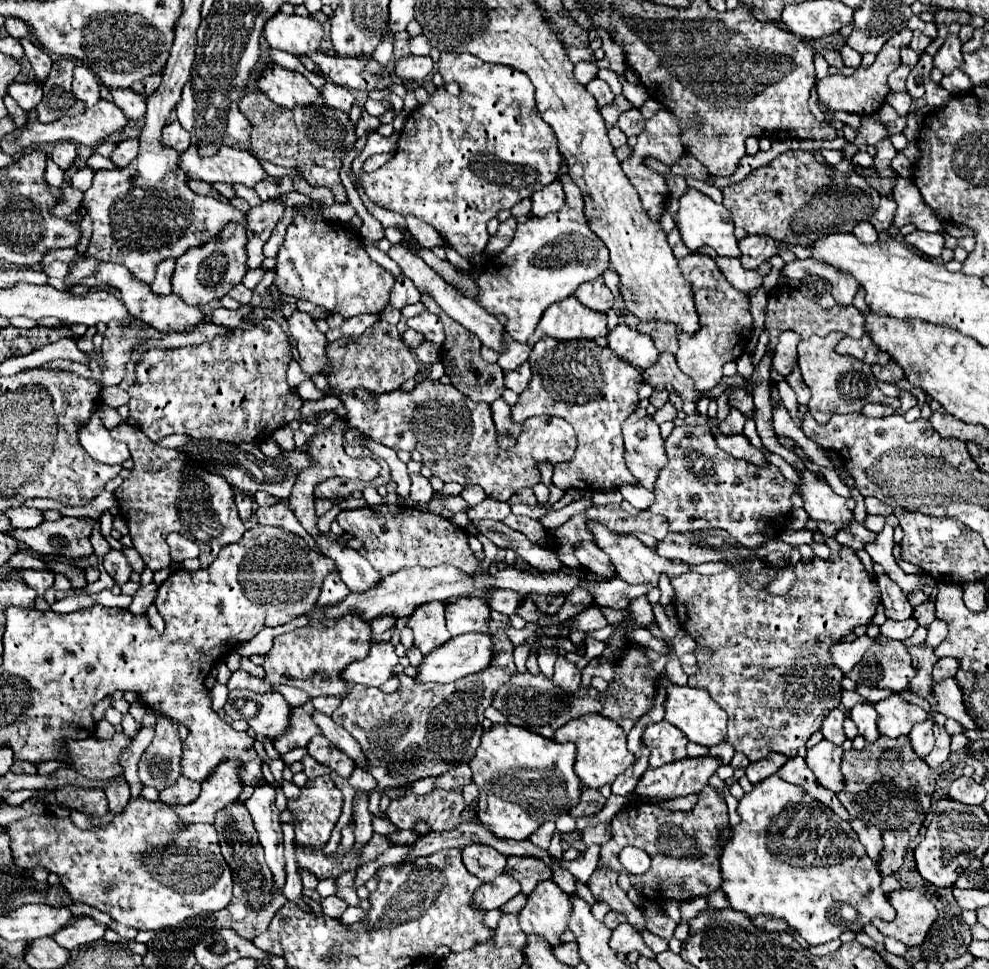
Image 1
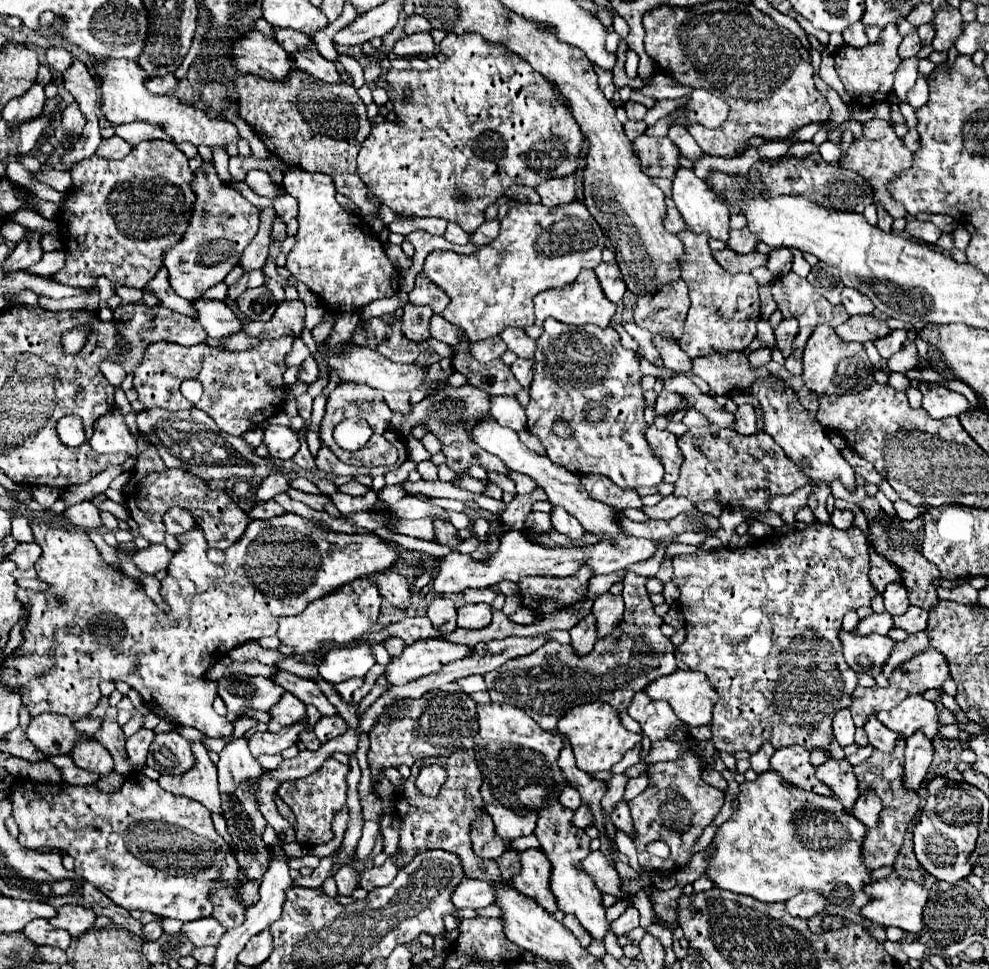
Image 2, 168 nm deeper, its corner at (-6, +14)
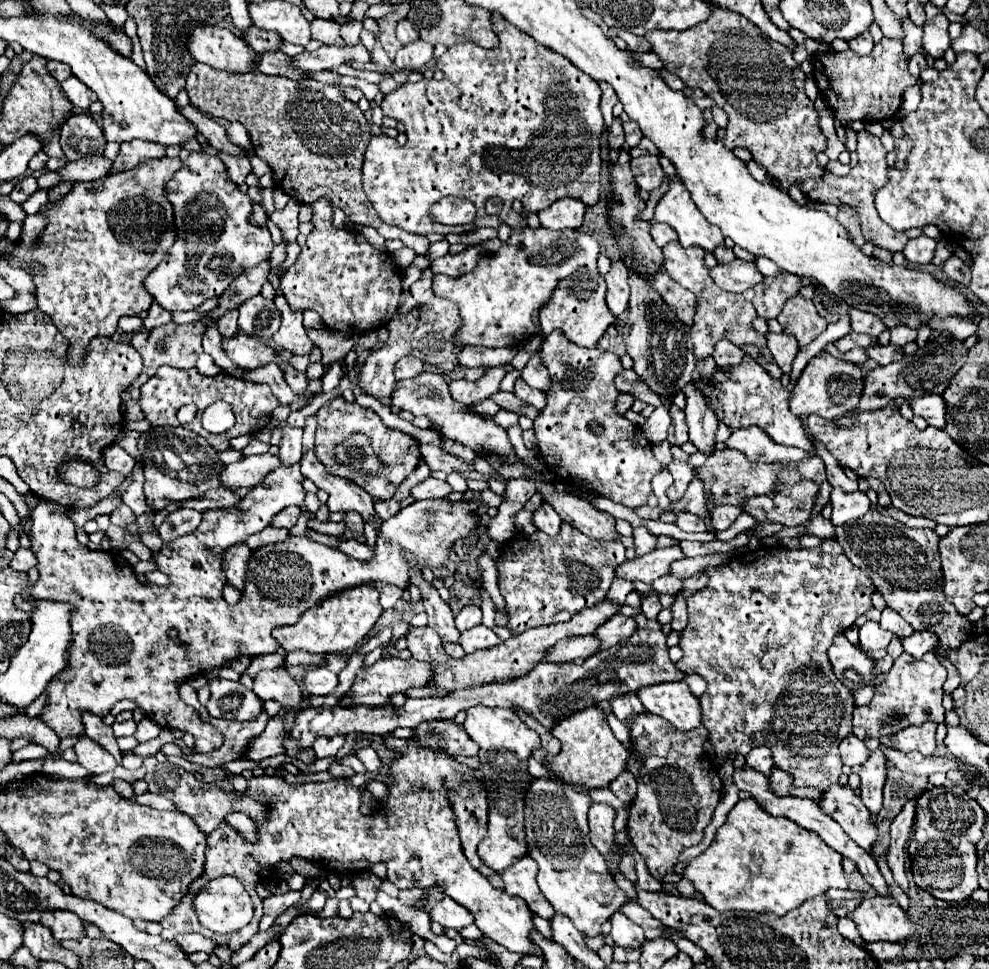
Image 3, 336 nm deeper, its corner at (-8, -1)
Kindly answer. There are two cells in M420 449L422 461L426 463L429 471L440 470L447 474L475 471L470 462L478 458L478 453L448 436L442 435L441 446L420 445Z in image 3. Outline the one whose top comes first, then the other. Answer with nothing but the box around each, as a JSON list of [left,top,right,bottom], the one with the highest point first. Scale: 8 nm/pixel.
[[440,435,478,463],[420,445,475,474]]

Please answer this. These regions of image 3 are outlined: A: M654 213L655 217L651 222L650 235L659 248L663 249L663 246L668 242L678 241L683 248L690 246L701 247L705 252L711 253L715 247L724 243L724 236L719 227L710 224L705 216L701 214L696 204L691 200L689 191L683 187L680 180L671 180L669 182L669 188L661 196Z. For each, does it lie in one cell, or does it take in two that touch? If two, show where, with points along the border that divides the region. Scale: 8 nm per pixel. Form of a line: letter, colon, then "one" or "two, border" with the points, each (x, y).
A: two, border (653, 220), (666, 223), (675, 232), (678, 240)

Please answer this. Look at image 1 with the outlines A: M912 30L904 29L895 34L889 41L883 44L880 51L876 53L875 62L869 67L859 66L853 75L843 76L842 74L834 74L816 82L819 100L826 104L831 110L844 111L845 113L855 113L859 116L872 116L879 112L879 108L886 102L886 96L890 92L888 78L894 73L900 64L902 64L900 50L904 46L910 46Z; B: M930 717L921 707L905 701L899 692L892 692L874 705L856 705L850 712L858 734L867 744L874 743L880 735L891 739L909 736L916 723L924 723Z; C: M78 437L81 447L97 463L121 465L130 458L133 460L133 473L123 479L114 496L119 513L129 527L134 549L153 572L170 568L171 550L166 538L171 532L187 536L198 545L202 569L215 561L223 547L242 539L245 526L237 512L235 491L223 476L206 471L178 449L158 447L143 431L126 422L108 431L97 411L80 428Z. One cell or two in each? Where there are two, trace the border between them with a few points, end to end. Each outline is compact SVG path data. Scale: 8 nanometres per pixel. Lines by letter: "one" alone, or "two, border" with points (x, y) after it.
A: one
B: two, border (874, 705), (874, 710), (877, 713), (876, 726), (880, 734)
C: two, border (110, 431), (109, 433), (116, 440), (126, 445), (130, 457)

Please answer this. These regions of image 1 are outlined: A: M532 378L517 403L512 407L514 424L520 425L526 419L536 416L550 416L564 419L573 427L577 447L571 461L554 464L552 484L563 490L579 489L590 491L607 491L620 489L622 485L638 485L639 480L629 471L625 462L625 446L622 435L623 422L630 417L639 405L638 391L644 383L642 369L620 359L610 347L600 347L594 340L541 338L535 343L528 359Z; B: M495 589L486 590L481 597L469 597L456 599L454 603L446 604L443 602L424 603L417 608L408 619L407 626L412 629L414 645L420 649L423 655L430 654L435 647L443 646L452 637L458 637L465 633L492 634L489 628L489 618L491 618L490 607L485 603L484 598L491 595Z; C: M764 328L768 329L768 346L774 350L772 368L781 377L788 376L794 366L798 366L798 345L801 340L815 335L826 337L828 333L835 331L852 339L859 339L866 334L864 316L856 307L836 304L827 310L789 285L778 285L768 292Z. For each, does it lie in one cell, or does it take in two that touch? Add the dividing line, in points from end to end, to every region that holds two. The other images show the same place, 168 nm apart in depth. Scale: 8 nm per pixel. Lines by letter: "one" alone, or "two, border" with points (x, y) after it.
A: one
B: two, border (446, 604), (444, 611), (445, 626), (452, 636)
C: two, border (802, 339), (793, 330), (787, 330), (777, 338), (776, 345), (772, 348)

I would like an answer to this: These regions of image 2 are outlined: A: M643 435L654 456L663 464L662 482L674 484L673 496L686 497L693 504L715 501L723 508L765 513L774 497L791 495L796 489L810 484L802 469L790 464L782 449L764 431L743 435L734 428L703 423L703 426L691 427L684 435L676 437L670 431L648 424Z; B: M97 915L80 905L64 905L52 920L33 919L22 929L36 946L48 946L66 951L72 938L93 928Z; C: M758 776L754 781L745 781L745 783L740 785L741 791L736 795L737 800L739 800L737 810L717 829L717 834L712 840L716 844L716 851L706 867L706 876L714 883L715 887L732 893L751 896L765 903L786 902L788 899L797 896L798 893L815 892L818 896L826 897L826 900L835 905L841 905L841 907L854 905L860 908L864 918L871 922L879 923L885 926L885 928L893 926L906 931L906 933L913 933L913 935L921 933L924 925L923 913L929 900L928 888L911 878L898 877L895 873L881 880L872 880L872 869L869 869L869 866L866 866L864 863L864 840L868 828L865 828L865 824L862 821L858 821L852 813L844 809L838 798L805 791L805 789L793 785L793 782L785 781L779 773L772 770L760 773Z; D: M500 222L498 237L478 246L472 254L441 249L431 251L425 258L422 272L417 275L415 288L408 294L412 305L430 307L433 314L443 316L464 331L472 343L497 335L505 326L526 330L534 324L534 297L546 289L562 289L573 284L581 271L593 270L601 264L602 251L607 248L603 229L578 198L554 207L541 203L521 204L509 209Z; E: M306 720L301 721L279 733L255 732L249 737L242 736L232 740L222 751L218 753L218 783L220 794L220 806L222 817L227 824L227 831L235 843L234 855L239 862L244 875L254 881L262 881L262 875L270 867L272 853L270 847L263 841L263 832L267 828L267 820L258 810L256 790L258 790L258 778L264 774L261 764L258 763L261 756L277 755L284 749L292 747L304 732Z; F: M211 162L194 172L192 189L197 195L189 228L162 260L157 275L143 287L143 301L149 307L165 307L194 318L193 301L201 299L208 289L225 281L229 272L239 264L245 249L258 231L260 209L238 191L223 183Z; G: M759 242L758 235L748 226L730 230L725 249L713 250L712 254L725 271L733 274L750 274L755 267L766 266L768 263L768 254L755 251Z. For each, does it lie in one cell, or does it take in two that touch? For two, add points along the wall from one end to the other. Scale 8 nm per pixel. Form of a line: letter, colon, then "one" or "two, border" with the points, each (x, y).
A: two, border (678, 437), (676, 443), (681, 451), (681, 463), (678, 477), (674, 484)
B: two, border (49, 920), (50, 924), (58, 928), (64, 928), (71, 938)
C: two, border (872, 881), (863, 889), (870, 899), (860, 908)
D: two, border (421, 272), (448, 297), (449, 302), (442, 311), (442, 315)
E: two, border (248, 737), (247, 747), (249, 752), (258, 759)
F: two, border (162, 266), (166, 268), (168, 282), (172, 289), (182, 298), (192, 302)
G: two, border (727, 246), (736, 252), (747, 253), (754, 251)

